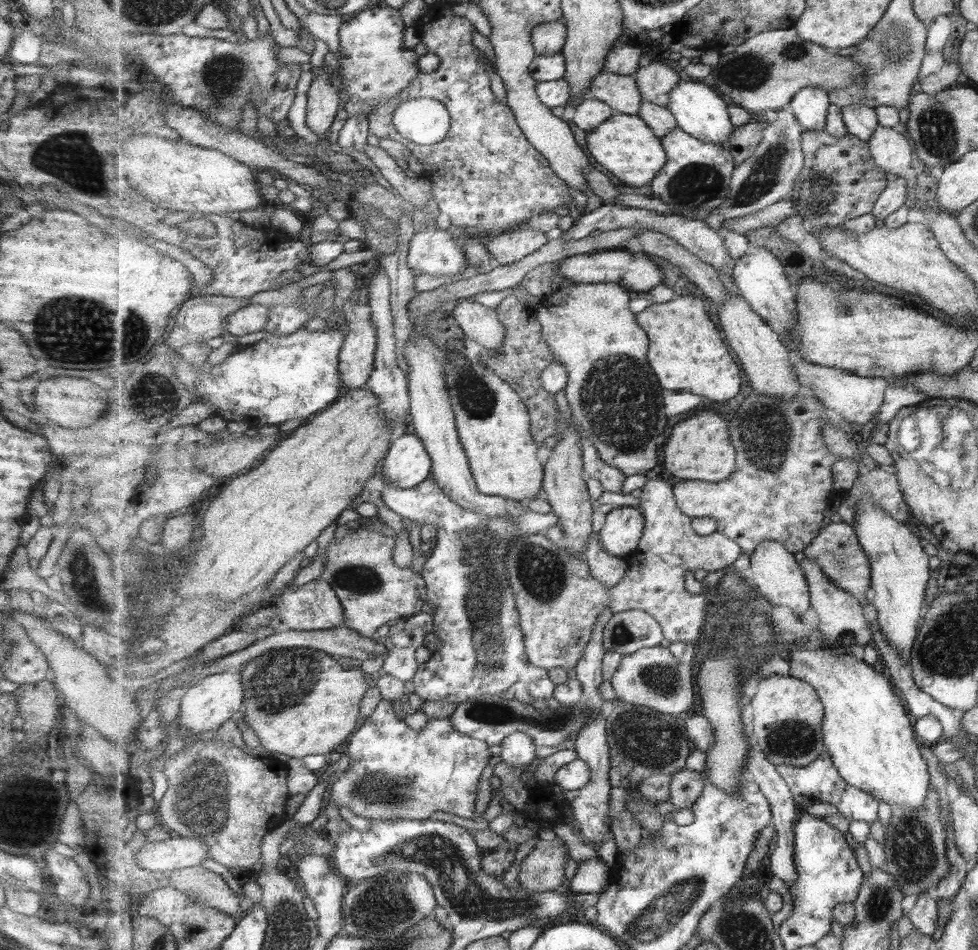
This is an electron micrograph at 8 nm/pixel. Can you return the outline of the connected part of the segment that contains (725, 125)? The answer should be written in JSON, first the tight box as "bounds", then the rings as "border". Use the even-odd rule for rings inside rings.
{"bounds":[668,80,736,144],"border":[[[699,80],[679,83],[674,92],[671,92],[671,104],[668,107],[675,115],[679,128],[694,135],[695,138],[702,139],[703,142],[721,144],[725,140],[731,140],[731,135],[735,132],[736,127],[731,122],[730,106],[721,98],[719,91]]]}

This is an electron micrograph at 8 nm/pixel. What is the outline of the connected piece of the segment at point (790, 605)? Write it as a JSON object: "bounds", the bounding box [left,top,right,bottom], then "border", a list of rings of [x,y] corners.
{"bounds":[748,540,812,618],"border":[[[767,540],[757,546],[755,552],[750,556],[750,562],[748,573],[762,599],[767,599],[777,606],[786,607],[799,618],[807,615],[807,610],[812,608],[809,583],[802,572],[801,562],[795,560],[794,552],[791,552],[782,543]]]}

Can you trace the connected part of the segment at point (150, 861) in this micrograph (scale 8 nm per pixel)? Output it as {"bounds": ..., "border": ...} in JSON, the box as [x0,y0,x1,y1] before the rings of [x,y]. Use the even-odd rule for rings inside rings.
{"bounds":[138,836,210,874],"border":[[[179,836],[164,841],[149,840],[139,851],[138,864],[144,870],[165,874],[202,865],[210,856],[205,840]]]}

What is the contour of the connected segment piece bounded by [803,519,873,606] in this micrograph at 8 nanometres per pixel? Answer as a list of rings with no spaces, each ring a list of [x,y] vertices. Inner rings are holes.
[[[833,519],[826,527],[820,530],[819,537],[816,537],[811,545],[804,551],[808,558],[813,558],[817,564],[821,564],[821,570],[829,574],[829,578],[845,588],[849,594],[855,595],[867,606],[871,602],[871,559],[861,546],[857,532],[851,524],[845,524],[844,521]]]

